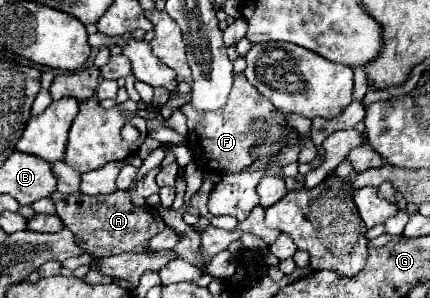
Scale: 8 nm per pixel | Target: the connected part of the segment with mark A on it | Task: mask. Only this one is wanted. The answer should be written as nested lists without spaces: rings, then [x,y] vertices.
[[[53,192],[51,198],[57,206],[57,216],[63,220],[77,236],[77,244],[93,256],[115,256],[123,252],[147,252],[147,240],[159,234],[165,224],[159,220],[159,214],[151,206],[135,206],[129,200],[129,192],[115,192],[107,196],[87,196],[87,194],[69,194],[63,196]]]

